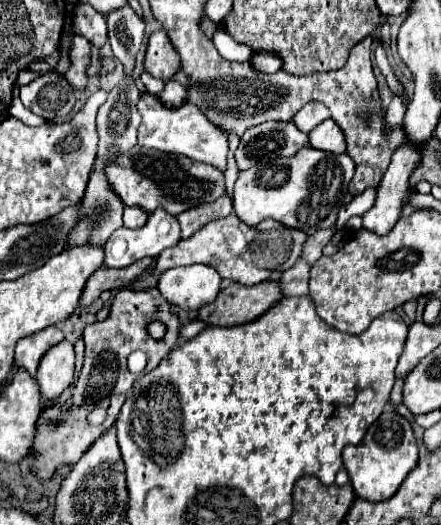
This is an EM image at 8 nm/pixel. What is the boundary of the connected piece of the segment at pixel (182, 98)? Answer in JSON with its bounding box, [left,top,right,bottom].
[158,80,186,108]

